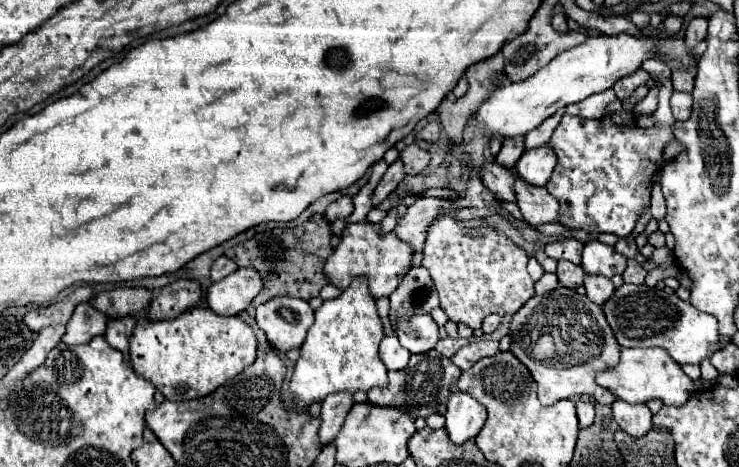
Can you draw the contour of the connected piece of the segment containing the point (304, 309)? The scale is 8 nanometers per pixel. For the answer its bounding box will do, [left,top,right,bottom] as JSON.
[256,297,314,353]

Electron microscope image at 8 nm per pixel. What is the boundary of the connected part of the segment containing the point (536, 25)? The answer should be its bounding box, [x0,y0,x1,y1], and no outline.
[502,3,586,83]

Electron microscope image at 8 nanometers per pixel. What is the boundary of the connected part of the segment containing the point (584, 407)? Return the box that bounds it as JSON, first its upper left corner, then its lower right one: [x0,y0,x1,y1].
[576,401,594,427]

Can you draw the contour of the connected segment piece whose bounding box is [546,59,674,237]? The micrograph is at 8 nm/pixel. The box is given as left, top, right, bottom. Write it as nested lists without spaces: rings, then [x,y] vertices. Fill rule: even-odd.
[[[658,59],[644,61],[642,69],[654,77],[658,83],[658,109],[650,117],[636,117],[634,113],[614,113],[604,115],[602,119],[582,119],[576,115],[564,115],[558,129],[552,135],[552,147],[558,155],[558,163],[550,181],[546,183],[548,193],[558,199],[560,203],[560,223],[568,229],[582,229],[586,233],[614,233],[618,237],[628,237],[634,231],[634,225],[642,211],[650,205],[650,189],[658,169],[666,165],[664,161],[664,145],[674,139],[672,135],[672,111],[670,111],[670,95],[672,95],[672,81],[670,81],[670,67]]]

